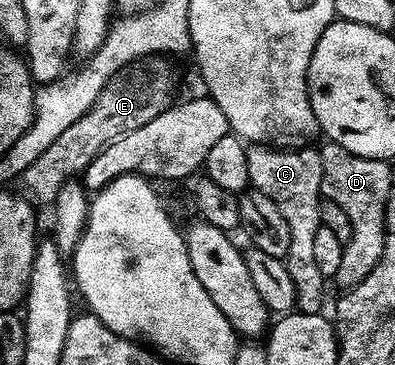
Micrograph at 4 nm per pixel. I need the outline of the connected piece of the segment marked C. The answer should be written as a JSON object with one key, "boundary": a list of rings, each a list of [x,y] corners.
{"boundary":[[[255,144],[247,147],[247,174],[249,183],[257,188],[275,206],[289,227],[291,246],[283,263],[293,279],[293,290],[297,296],[296,307],[303,312],[320,309],[321,299],[325,296],[326,277],[315,266],[315,248],[313,246],[315,230],[322,227],[321,222],[321,154],[316,147],[271,148],[267,144]]]}

